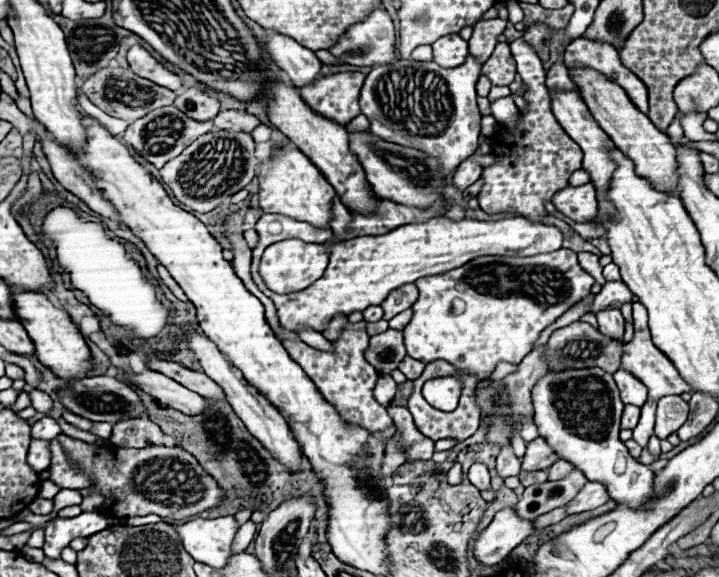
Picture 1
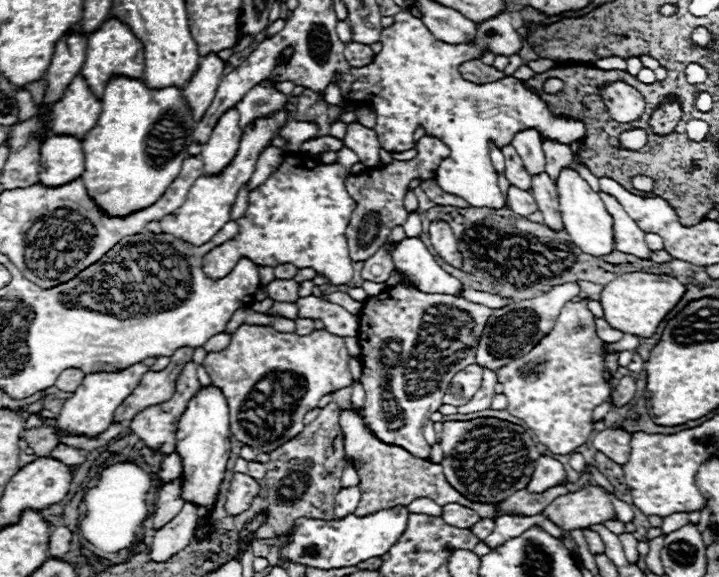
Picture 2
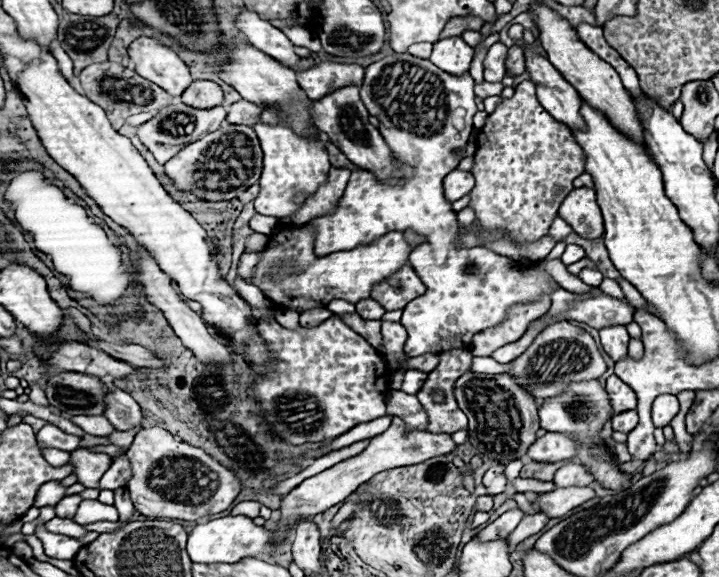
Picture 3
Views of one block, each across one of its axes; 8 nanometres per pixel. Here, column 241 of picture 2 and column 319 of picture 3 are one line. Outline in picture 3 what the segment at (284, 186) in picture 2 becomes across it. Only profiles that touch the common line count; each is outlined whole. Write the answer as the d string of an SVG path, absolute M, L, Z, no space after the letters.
M400 54L388 56L380 62L374 62L366 68L364 84L360 88L360 96L364 100L364 106L372 116L380 120L380 134L388 142L388 146L394 150L394 156L416 170L416 180L408 180L404 186L384 186L378 182L374 175L363 168L356 168L351 173L345 192L340 198L338 208L322 218L316 218L312 226L316 226L316 240L314 240L314 254L318 258L324 258L332 252L340 250L352 250L358 244L368 244L392 230L408 230L412 228L416 234L424 236L426 240L412 252L410 262L416 274L420 276L422 284L426 286L426 292L418 296L416 300L408 302L402 314L402 324L408 330L408 340L404 346L404 352L408 356L422 356L422 354L440 354L450 352L456 348L470 350L472 338L488 328L500 326L506 320L506 312L510 306L536 302L544 294L552 294L552 276L544 270L544 262L532 262L530 268L522 268L516 260L508 260L506 256L494 254L490 250L484 252L468 252L468 250L456 250L454 238L458 232L456 214L452 212L450 202L444 198L442 180L448 172L452 172L462 156L456 152L466 148L468 138L474 128L474 114L478 112L474 102L474 80L466 72L462 76L452 76L448 72L442 72L436 68L430 60L416 58L412 54Z

